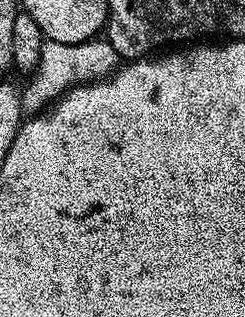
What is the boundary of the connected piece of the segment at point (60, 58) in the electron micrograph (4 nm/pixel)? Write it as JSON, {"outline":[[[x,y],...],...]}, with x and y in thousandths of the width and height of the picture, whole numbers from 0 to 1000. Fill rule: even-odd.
{"outline":[[[424,117],[376,120],[367,132],[327,132],[322,139],[241,139],[237,132],[184,129],[159,177],[151,218],[131,224],[118,274],[86,284],[86,341],[106,363],[147,366],[188,344],[220,315],[249,306],[269,284],[294,284],[306,271],[327,271],[351,259],[392,259],[424,252],[482,218],[486,186],[469,151]]]}

